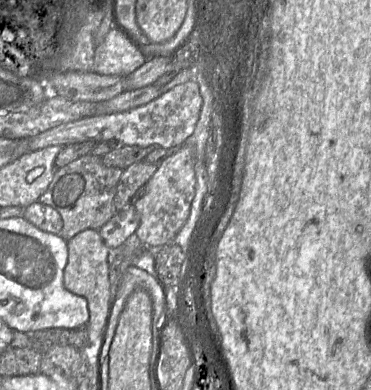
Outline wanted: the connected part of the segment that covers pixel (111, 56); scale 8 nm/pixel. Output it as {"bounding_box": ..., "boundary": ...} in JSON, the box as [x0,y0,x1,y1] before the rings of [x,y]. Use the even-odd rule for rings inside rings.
{"bounding_box":[93,24,144,77],"boundary":[[[114,24],[95,51],[93,72],[126,77],[144,62],[143,55]]]}

